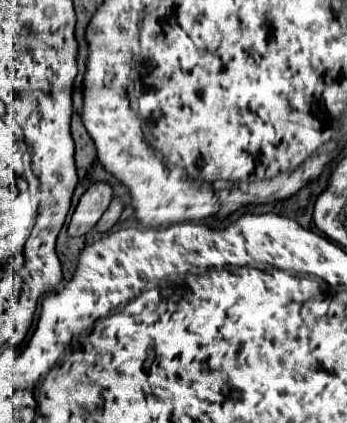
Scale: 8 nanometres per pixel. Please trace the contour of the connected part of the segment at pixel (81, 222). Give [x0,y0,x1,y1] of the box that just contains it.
[69,181,113,237]

